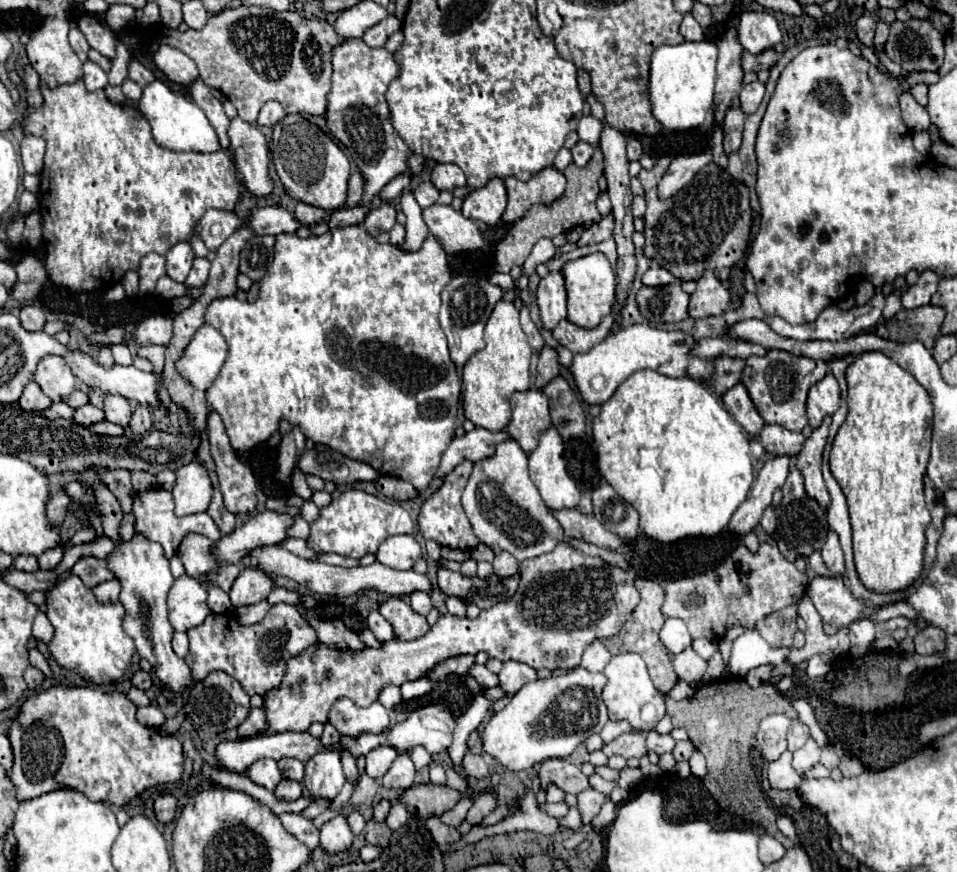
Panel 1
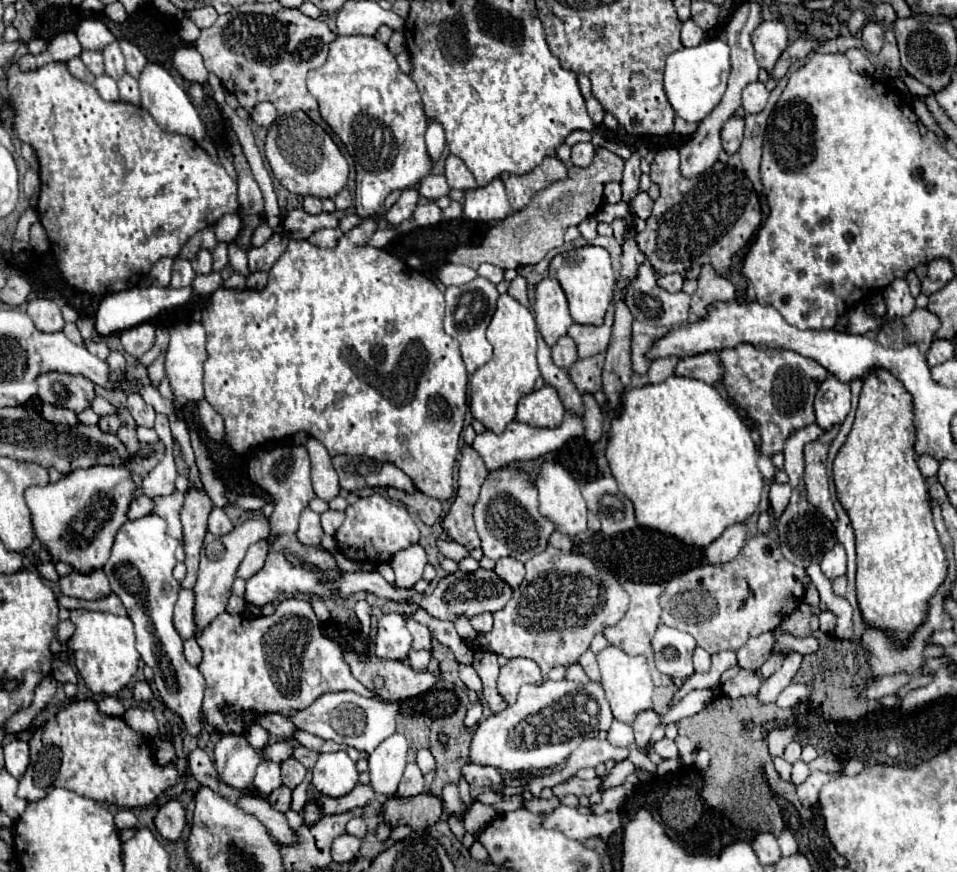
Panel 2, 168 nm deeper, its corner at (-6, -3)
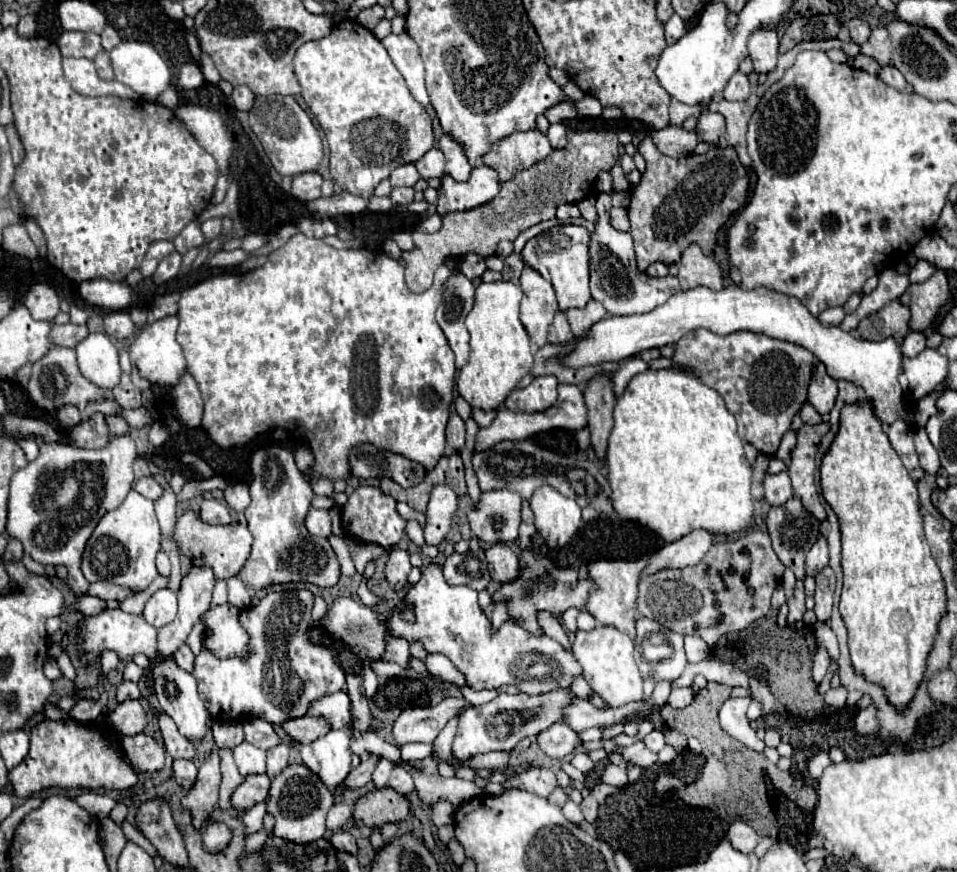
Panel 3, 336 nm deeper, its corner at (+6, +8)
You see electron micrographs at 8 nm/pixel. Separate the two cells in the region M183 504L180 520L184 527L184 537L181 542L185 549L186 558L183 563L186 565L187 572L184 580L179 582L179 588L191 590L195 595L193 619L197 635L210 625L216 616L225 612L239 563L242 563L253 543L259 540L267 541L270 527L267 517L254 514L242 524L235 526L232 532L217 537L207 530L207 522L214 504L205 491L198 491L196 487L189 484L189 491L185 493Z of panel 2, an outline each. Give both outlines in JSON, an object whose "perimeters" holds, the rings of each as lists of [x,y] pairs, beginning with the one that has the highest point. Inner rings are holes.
{"perimeters":[[[[189,484],[189,491],[185,493],[183,504],[180,520],[184,527],[184,537],[181,542],[185,549],[186,558],[183,563],[186,565],[187,572],[184,580],[179,582],[179,588],[191,590],[197,581],[200,551],[208,532],[207,522],[214,504],[205,491],[198,491],[191,484]]],[[[256,514],[247,518],[242,524],[235,526],[232,532],[222,535],[221,537],[206,532],[199,556],[197,581],[193,589],[191,589],[195,595],[193,619],[196,635],[201,633],[207,625],[210,625],[210,622],[212,622],[216,616],[225,612],[239,563],[242,563],[248,549],[253,543],[257,543],[259,540],[267,541],[268,536],[270,536],[268,518]]]]}

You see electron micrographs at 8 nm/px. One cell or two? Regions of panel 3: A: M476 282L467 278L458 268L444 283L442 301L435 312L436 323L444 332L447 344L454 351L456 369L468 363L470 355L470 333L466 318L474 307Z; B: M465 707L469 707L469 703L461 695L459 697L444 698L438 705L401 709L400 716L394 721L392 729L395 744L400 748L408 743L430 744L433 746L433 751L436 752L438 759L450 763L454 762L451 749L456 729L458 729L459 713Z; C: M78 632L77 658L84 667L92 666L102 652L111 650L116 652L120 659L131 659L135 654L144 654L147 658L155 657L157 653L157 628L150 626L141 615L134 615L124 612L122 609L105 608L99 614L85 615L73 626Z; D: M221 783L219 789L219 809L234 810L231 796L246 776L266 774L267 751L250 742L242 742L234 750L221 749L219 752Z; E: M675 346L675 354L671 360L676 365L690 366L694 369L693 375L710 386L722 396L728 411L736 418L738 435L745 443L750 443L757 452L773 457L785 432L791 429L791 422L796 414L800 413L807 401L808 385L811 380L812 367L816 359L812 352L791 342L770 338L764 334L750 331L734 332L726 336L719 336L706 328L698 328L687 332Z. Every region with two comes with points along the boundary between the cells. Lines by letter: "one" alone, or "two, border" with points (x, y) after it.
A: one
B: two, border (458, 715), (455, 714), (443, 726), (430, 744)
C: one
D: two, border (233, 751), (232, 756), (235, 766), (244, 777)
E: one

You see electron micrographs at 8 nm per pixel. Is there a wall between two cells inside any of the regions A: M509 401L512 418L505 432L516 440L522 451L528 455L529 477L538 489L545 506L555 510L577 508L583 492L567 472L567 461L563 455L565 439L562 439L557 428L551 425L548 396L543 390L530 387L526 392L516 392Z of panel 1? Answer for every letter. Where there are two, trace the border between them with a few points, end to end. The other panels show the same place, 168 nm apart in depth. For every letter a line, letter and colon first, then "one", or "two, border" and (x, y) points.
A: two, border (550, 424), (539, 434), (537, 445), (528, 455)

